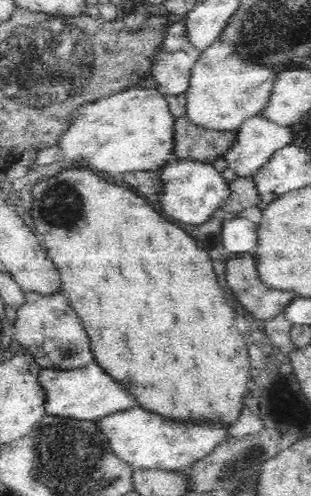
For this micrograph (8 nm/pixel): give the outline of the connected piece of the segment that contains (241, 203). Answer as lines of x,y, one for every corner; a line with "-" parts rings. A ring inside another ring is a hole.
228,166
223,172
223,177
227,181
231,181
233,197
225,203
225,207
221,207
222,211
237,213
244,212
243,209
264,206
262,203
263,194
259,191
259,186
253,176
239,176
235,170

